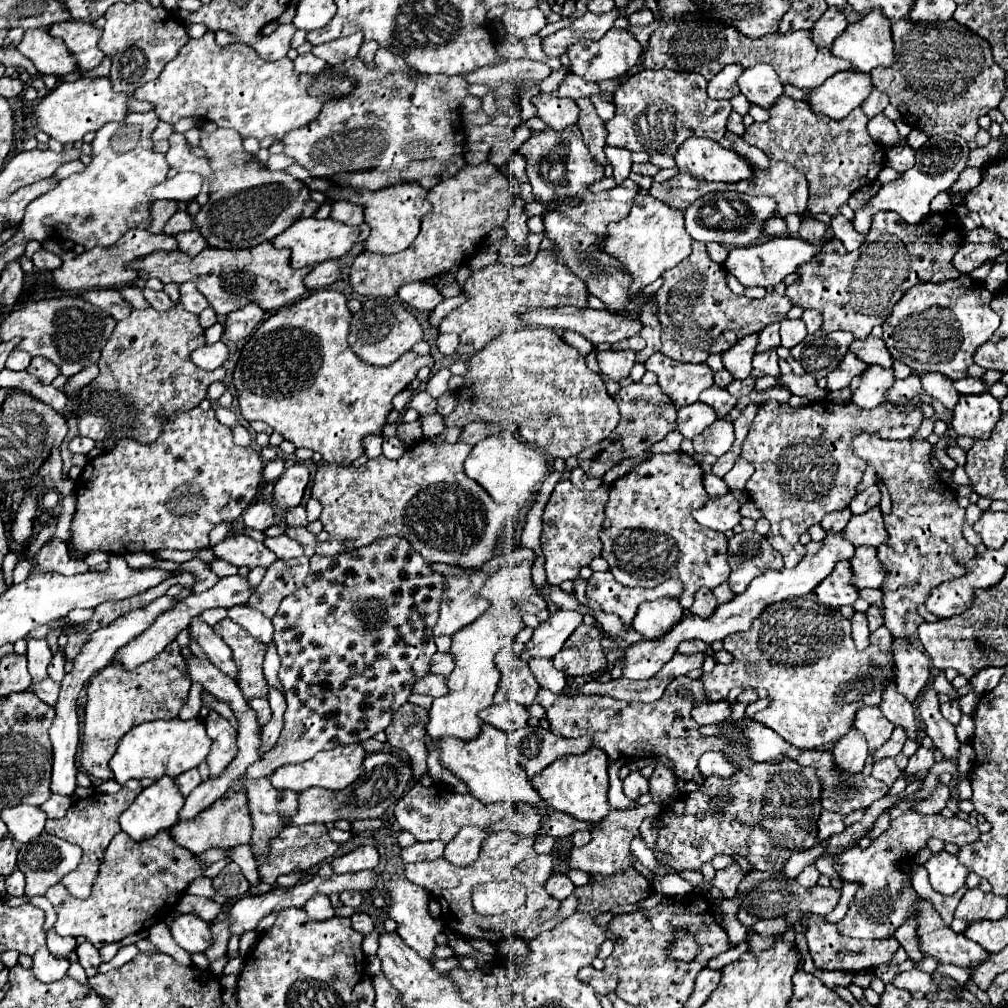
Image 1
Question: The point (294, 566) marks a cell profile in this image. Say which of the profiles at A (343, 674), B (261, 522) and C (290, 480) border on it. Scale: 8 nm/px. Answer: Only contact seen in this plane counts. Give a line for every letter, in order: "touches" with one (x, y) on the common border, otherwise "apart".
A: touches (295, 591)
B: apart
C: apart

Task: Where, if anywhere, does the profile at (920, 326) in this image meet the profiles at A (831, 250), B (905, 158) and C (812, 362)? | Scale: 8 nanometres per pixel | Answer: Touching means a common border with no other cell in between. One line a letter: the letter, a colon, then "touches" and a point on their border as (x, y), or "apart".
A: touches (912, 287)
B: apart
C: apart

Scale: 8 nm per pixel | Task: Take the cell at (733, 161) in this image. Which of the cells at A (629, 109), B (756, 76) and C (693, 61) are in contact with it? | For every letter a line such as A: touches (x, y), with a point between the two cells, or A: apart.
A: touches (694, 136)
B: apart
C: apart

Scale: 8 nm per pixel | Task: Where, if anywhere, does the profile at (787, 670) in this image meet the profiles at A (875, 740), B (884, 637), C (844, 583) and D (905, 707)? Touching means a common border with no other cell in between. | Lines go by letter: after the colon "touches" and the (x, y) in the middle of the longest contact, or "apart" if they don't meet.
A: touches (858, 710)
B: touches (880, 648)
C: touches (821, 604)
D: touches (882, 693)

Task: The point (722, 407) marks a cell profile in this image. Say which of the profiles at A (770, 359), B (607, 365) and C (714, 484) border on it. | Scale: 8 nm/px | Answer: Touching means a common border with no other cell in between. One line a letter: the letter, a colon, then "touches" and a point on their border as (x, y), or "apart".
A: apart
B: apart
C: apart

